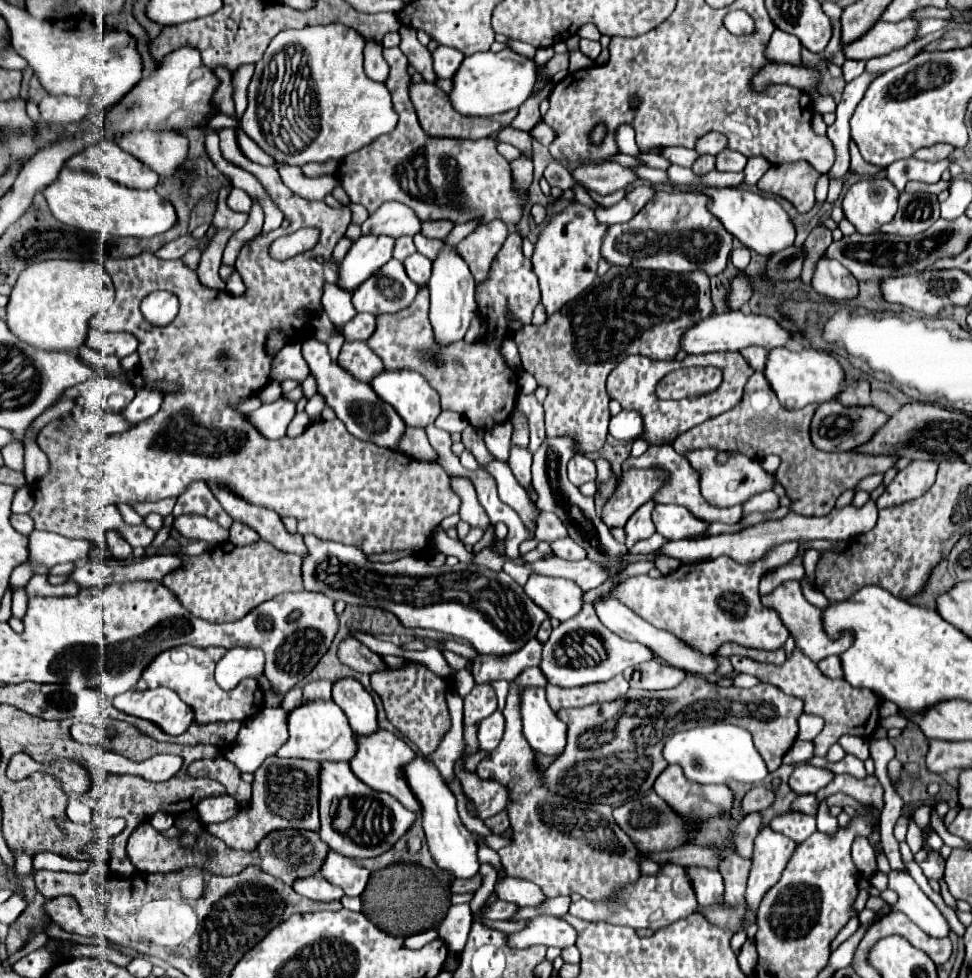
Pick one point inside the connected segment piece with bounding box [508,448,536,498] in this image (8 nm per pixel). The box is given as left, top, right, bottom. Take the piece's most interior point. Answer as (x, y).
(520, 460)

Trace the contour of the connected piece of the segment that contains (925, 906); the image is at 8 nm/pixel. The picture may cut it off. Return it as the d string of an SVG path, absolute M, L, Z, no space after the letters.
M890 872L888 888L896 890L900 900L896 902L896 910L908 914L908 918L918 924L932 938L946 938L950 934L950 924L938 906L918 888L918 884L910 878L908 872Z

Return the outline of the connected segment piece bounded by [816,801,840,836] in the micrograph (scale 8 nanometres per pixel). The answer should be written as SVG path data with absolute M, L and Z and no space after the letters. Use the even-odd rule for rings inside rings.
M826 801L821 802L818 808L818 814L816 814L816 822L818 822L818 830L828 834L828 836L834 836L838 832L838 820L834 816L830 816L828 812L828 805Z

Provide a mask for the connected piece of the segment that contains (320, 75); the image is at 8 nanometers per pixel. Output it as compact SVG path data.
M326 24L326 26L308 26L304 30L282 30L276 34L276 38L270 42L270 46L264 52L264 58L256 64L256 72L248 84L248 108L240 120L240 128L244 134L248 134L262 150L264 150L264 133L256 116L256 96L258 86L264 68L270 64L272 56L276 52L286 50L288 46L300 46L306 64L310 70L310 78L314 82L316 92L316 108L320 116L320 128L316 138L310 146L306 146L302 152L296 152L290 158L282 158L282 154L274 154L276 162L286 162L292 166L304 166L308 162L326 162L326 160L342 160L344 156L360 150L362 146L370 144L374 138L388 134L394 130L398 116L394 114L390 92L380 82L374 82L366 78L364 74L364 44L362 36L356 30L348 30L342 24Z

